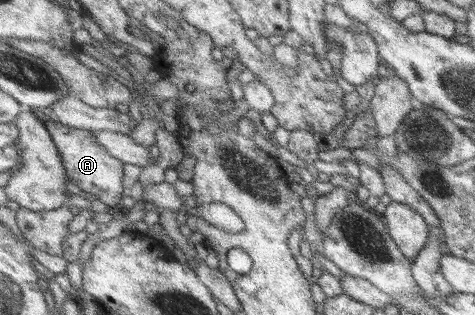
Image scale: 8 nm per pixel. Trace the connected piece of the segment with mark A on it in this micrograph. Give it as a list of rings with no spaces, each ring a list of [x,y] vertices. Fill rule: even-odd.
[[[54,119],[46,121],[46,125],[58,146],[71,182],[84,192],[96,195],[99,202],[104,204],[108,210],[120,209],[122,195],[124,195],[124,162],[116,159],[116,156],[113,156],[91,131],[68,127]]]

